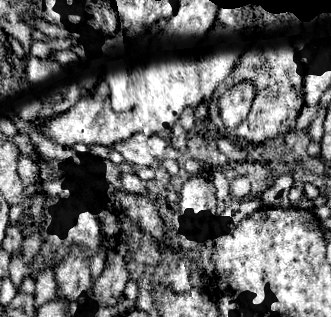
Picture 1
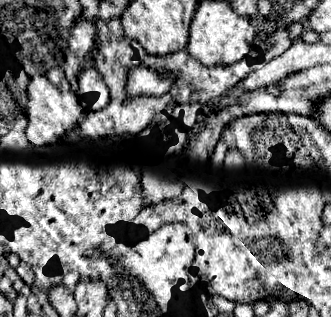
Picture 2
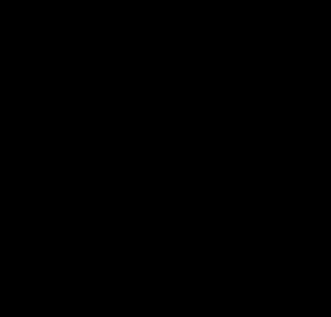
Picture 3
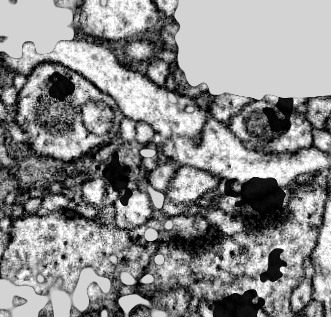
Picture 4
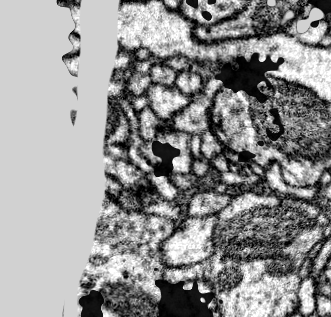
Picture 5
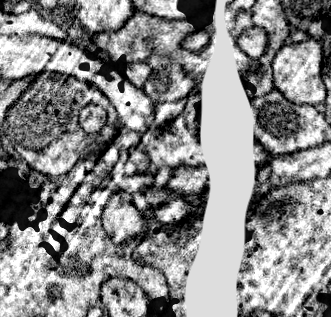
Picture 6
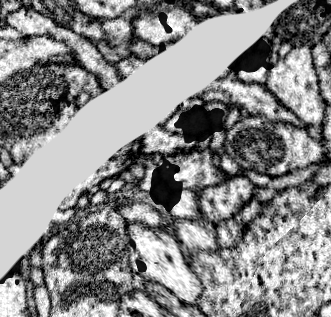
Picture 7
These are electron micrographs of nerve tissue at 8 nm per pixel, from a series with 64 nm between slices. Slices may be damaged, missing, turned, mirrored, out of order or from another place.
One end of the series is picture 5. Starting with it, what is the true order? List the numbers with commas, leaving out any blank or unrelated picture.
5, 7, 2, 6, 4, 1

